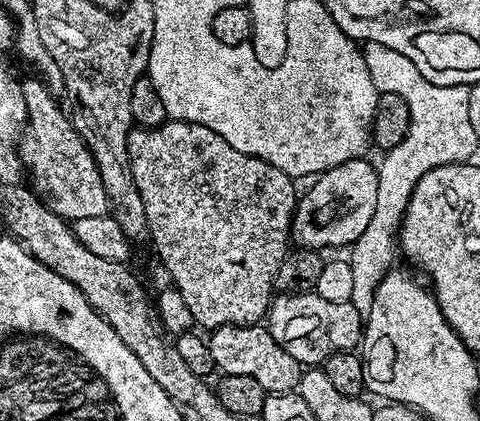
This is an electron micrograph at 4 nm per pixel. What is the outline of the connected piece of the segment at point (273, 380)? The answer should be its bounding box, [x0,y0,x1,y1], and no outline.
[207,324,302,393]

